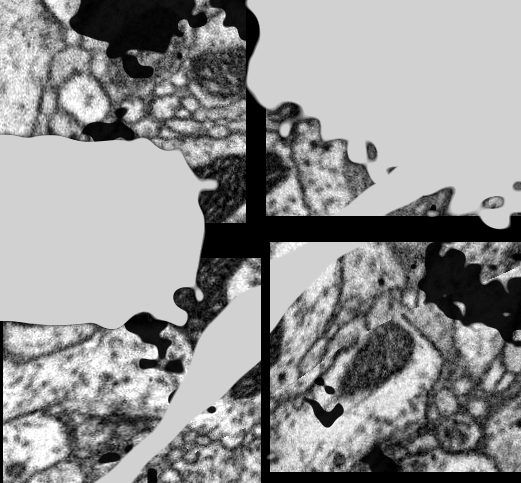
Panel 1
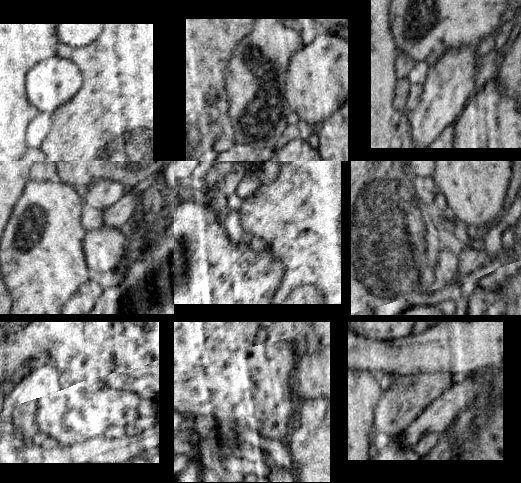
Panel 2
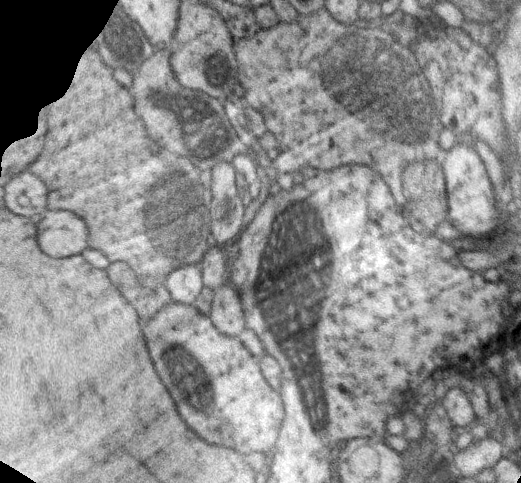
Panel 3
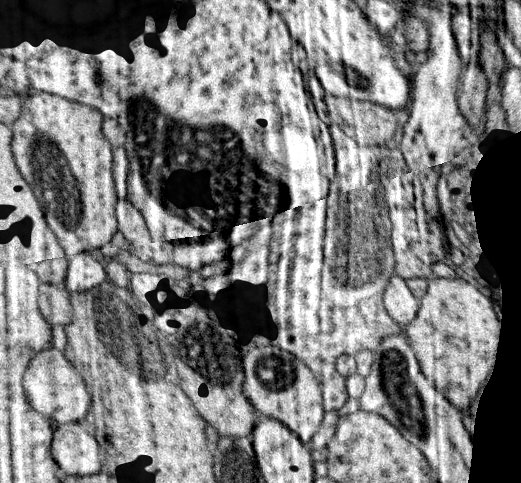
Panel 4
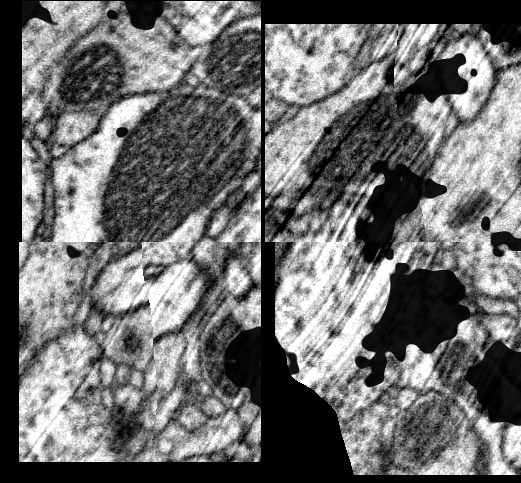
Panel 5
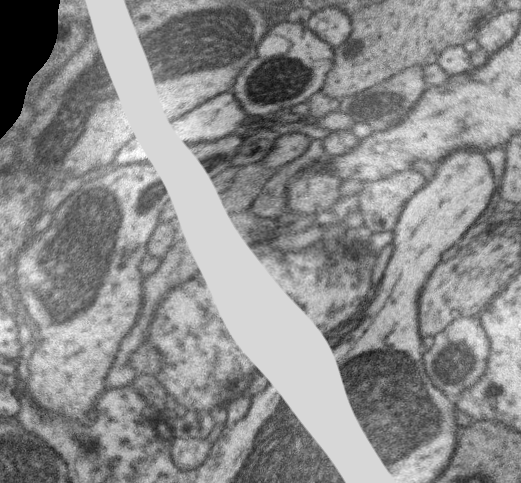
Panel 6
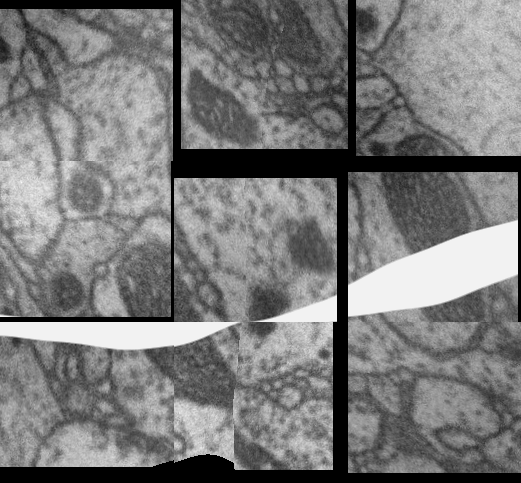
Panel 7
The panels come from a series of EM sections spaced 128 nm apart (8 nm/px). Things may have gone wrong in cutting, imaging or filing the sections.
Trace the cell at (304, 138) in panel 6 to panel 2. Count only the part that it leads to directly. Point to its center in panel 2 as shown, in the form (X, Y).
(106, 246)

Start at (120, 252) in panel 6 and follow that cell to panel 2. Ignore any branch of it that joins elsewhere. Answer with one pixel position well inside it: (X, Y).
(47, 260)

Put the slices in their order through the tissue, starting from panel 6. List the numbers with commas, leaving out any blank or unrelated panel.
6, 5, 7, 1, 4, 3, 2

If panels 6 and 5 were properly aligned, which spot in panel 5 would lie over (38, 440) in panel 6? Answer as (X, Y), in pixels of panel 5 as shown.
(472, 415)

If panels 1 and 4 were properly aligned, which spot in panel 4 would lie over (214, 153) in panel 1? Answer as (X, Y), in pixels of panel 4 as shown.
(191, 256)

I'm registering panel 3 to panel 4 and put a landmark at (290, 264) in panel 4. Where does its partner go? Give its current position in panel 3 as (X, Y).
(308, 110)

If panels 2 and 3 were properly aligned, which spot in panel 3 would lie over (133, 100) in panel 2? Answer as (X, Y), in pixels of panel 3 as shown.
(125, 194)

